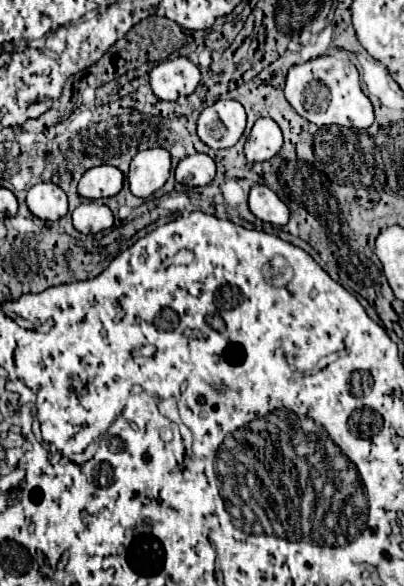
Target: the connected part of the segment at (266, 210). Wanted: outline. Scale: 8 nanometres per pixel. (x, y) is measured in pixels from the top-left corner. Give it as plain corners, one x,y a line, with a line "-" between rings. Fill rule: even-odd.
263,184
251,186
249,208
263,222
269,222
275,226
285,226
289,222
289,208
285,208
279,196

